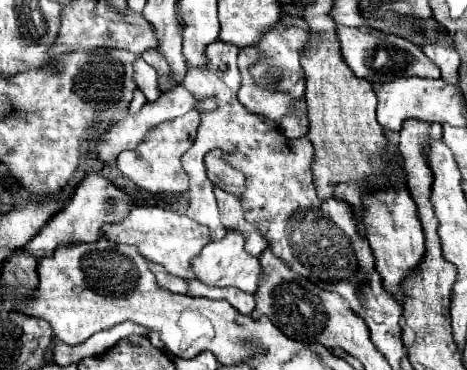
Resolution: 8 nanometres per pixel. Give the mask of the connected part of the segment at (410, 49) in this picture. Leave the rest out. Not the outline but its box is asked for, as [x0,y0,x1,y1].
[336,27,440,81]

